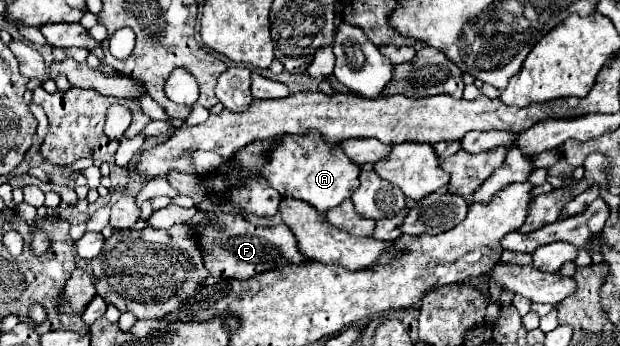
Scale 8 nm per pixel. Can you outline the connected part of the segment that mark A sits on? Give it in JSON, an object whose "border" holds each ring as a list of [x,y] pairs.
{"border":[[[310,131],[304,135],[284,135],[280,143],[270,147],[266,157],[268,165],[260,169],[258,175],[266,179],[282,197],[312,203],[322,213],[338,207],[356,191],[356,187],[360,187],[358,177],[362,167],[346,157],[340,143],[324,141],[318,131]]]}

